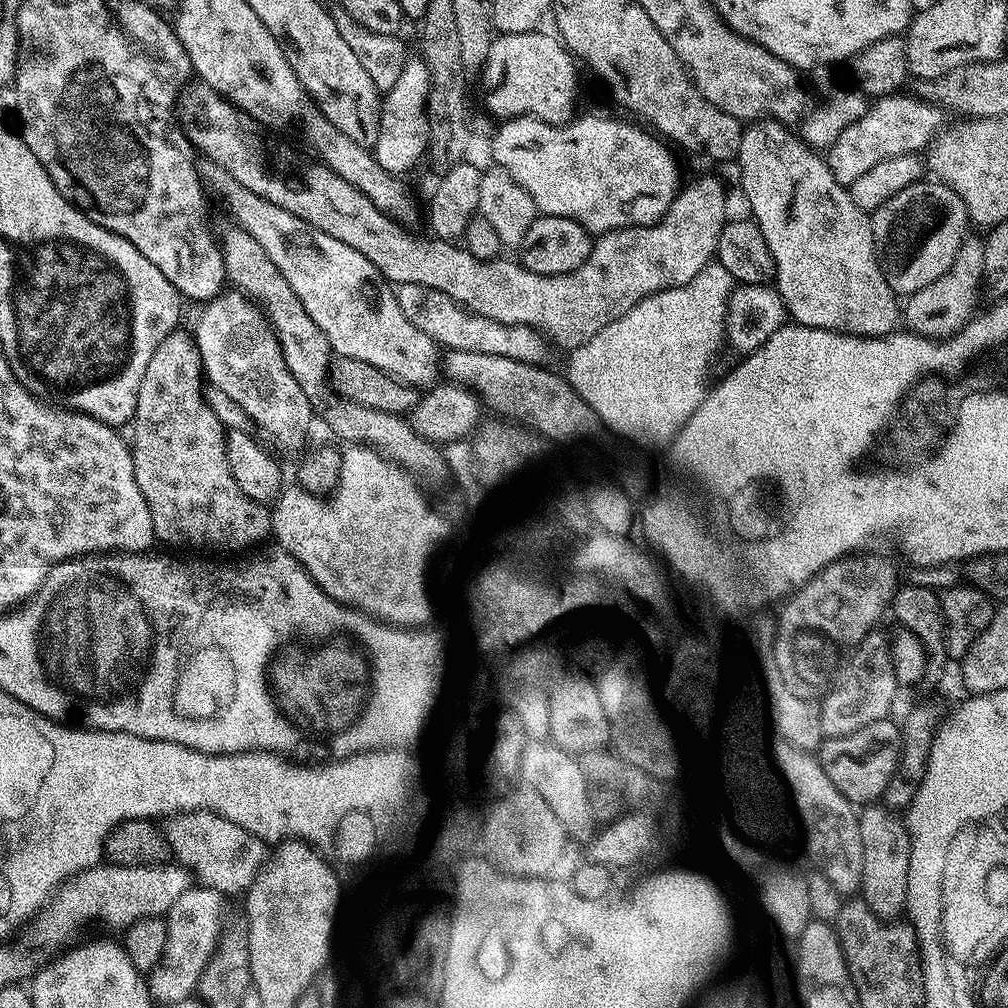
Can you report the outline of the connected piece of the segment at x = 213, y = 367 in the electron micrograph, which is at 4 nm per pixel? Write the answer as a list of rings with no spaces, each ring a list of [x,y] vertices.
[[[221,294],[215,296],[212,300],[207,301],[203,305],[204,313],[200,316],[200,321],[196,324],[196,332],[194,331],[194,339],[196,342],[196,349],[200,352],[200,363],[202,365],[203,375],[206,377],[212,388],[217,388],[222,390],[223,393],[230,398],[232,402],[236,402],[238,406],[245,412],[247,419],[251,421],[252,424],[256,423],[260,427],[259,435],[265,436],[268,440],[273,440],[278,447],[284,448],[304,427],[308,424],[308,419],[312,416],[312,408],[314,408],[313,401],[306,398],[306,394],[302,390],[302,386],[298,386],[298,382],[294,382],[294,374],[290,374],[290,370],[286,366],[286,358],[282,354],[280,349],[280,343],[276,340],[276,336],[272,333],[272,325],[268,322],[268,317],[264,315],[263,311],[249,297],[243,294],[231,294],[232,296],[227,296],[227,294]]]

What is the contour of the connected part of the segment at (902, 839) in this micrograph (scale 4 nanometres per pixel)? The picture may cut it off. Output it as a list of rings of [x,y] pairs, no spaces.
[[[868,806],[860,812],[860,829],[864,842],[862,896],[880,918],[889,922],[899,921],[903,917],[900,915],[905,915],[911,874],[912,836],[908,833],[907,823],[896,816],[899,815],[887,806]]]

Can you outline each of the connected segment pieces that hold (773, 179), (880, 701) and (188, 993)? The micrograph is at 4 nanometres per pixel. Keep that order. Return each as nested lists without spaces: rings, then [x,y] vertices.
[[[758,120],[749,123],[744,128],[742,142],[740,143],[740,188],[744,191],[744,196],[748,199],[748,204],[752,207],[751,219],[756,221],[757,226],[762,230],[762,236],[770,254],[774,258],[774,287],[784,300],[784,305],[788,308],[789,317],[795,323],[805,324],[811,328],[825,328],[831,332],[847,332],[849,336],[887,336],[889,332],[897,327],[902,316],[902,308],[898,301],[897,293],[886,282],[884,272],[880,268],[880,258],[876,255],[876,243],[872,233],[872,222],[869,213],[863,212],[854,202],[851,191],[845,185],[834,178],[830,170],[827,159],[819,151],[813,150],[804,143],[799,135],[792,134],[791,127],[778,123],[777,120]]]
[[[873,630],[860,643],[860,650],[854,657],[854,663],[847,669],[846,675],[827,693],[829,696],[820,704],[825,737],[849,736],[874,722],[885,719],[891,713],[888,711],[896,700],[896,691],[898,685],[889,637],[887,635],[884,637],[880,630]]]
[[[189,886],[185,892],[178,894],[178,898],[174,898],[172,905],[169,906],[162,920],[164,924],[164,950],[160,953],[159,962],[146,976],[147,994],[157,1005],[170,1006],[179,1000],[189,999],[197,991],[200,975],[205,965],[208,964],[214,941],[218,936],[216,919],[220,916],[220,900],[222,900],[221,893],[214,891],[212,888]]]

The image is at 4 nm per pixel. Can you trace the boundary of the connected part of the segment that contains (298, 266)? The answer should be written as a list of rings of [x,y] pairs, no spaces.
[[[211,162],[205,165],[204,172],[202,168],[202,176],[207,187],[209,189],[212,187],[224,199],[229,214],[236,219],[233,220],[235,227],[246,230],[246,234],[250,234],[250,238],[254,238],[254,242],[258,242],[258,246],[266,250],[266,258],[270,258],[270,262],[278,266],[282,278],[290,282],[290,290],[294,290],[298,302],[302,302],[302,310],[306,310],[314,326],[322,330],[326,342],[336,356],[358,358],[358,362],[368,362],[370,366],[382,370],[387,376],[392,376],[398,382],[408,384],[417,390],[427,390],[437,383],[442,372],[441,349],[435,340],[422,334],[422,330],[418,330],[418,326],[414,326],[414,322],[410,322],[410,318],[402,314],[396,293],[391,287],[379,288],[376,285],[376,280],[381,279],[381,274],[365,254],[360,254],[353,247],[346,246],[330,234],[320,232],[302,218],[276,206],[274,202],[252,193],[245,186],[239,185],[226,170]]]

